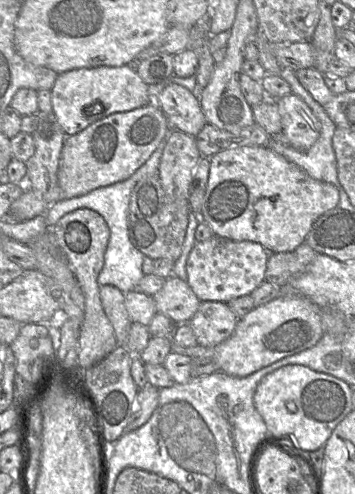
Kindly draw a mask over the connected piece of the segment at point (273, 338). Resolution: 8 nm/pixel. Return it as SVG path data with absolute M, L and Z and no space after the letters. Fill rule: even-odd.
M281 294L272 301L255 307L248 314L240 318L233 334L220 344L214 347L203 347L199 344L194 347L182 347L172 342L171 352L187 355L191 358L207 357L217 364L218 372L234 377L246 377L280 359L298 354L316 345L324 336L321 312L322 308L318 304L302 294Z

